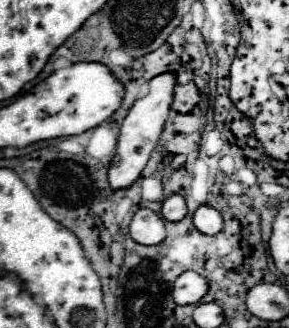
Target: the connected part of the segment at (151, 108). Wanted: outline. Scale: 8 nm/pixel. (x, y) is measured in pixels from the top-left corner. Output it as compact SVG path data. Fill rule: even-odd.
M165 72L165 74L151 78L149 80L149 94L135 100L135 104L131 106L129 114L125 116L125 120L121 124L117 152L115 152L115 156L111 160L111 168L109 168L111 188L129 188L141 176L141 170L145 168L149 154L157 146L159 136L163 132L163 126L165 126L165 120L169 116L175 82L177 82L177 76L173 72Z

